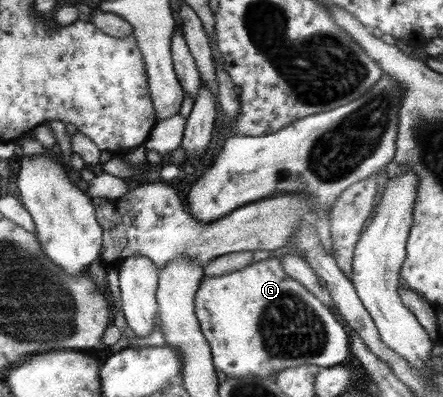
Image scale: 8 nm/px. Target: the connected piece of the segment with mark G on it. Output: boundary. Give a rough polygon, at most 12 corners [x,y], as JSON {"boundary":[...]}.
{"boundary":[[278,257],[204,277],[195,315],[222,378],[351,359]]}

